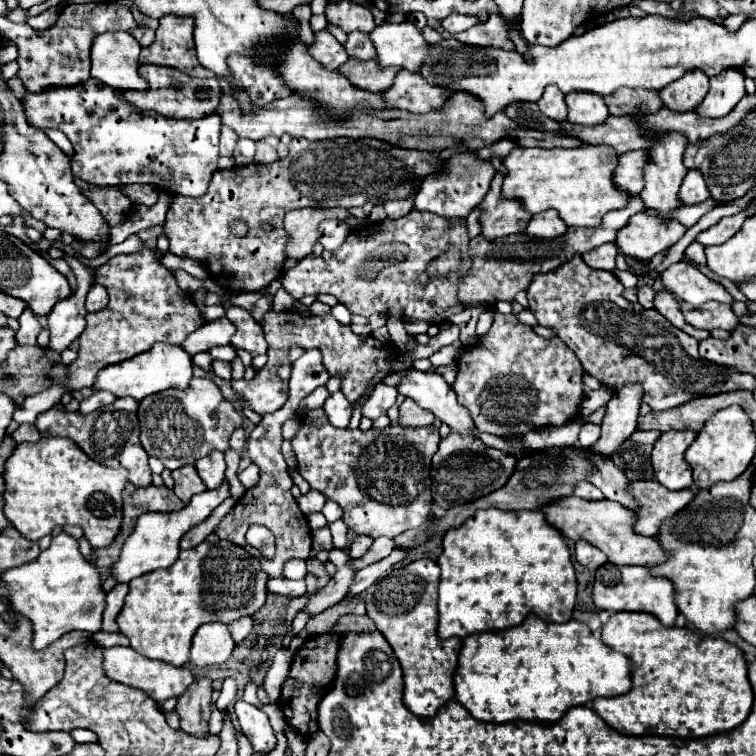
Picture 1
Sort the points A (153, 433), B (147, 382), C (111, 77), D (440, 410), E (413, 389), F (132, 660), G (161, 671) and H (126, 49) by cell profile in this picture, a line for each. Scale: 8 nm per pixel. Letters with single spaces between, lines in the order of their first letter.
A
B
C H
D E
F G

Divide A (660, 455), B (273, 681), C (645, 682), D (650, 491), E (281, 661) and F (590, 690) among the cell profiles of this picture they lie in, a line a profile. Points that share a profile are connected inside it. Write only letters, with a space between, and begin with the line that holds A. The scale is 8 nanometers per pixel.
A
B E
C
D
F

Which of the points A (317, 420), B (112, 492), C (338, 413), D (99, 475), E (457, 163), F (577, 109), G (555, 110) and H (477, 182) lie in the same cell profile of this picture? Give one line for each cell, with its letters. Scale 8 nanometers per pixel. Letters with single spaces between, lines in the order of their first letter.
A
B D
C
E H
F
G

